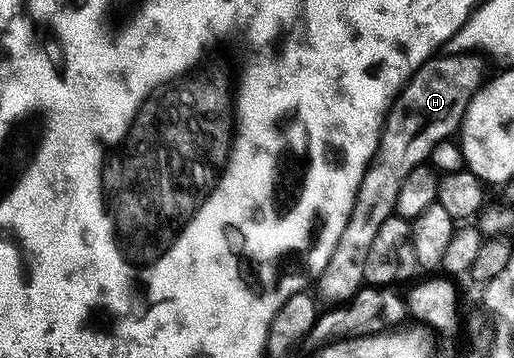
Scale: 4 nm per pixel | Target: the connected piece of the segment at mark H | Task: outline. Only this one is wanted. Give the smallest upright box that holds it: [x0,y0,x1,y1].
[315,52,486,303]

